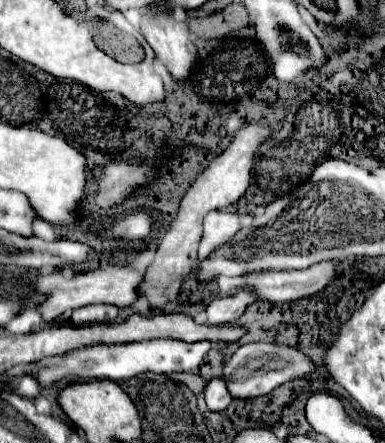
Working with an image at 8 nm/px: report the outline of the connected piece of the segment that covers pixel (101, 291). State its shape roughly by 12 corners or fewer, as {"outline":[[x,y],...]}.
{"outline":[[106,265],[32,279],[48,299],[34,309],[52,323],[84,305],[128,307],[144,273]]}

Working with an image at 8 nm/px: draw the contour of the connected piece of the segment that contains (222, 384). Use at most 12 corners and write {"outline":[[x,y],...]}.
{"outline":[[210,379],[204,399],[210,411],[226,409],[232,401],[226,381]]}

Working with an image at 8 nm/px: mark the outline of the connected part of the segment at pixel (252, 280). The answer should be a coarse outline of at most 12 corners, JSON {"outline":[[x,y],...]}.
{"outline":[[336,263],[254,273],[260,299],[296,301],[338,277]]}

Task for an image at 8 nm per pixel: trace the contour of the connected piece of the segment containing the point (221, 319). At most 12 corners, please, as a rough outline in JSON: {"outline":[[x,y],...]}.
{"outline":[[240,287],[230,297],[208,305],[210,325],[234,323],[256,301],[252,289]]}

